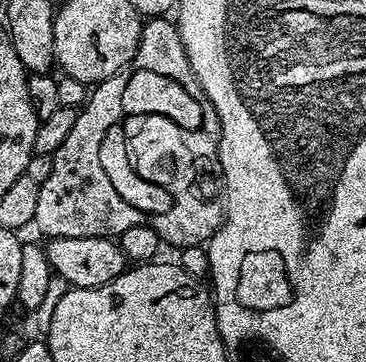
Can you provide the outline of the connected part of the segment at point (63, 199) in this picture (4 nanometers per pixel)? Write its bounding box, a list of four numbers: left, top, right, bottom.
[33,71,145,239]

